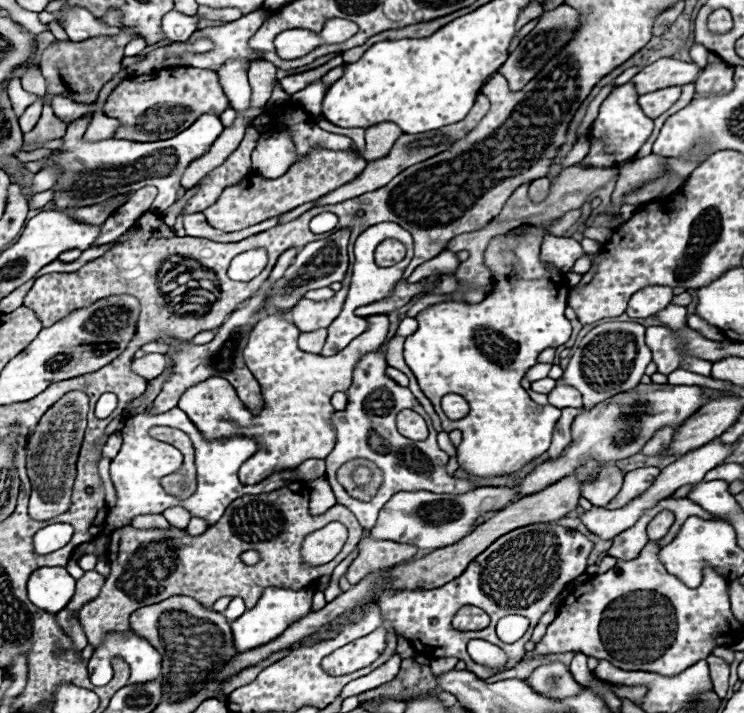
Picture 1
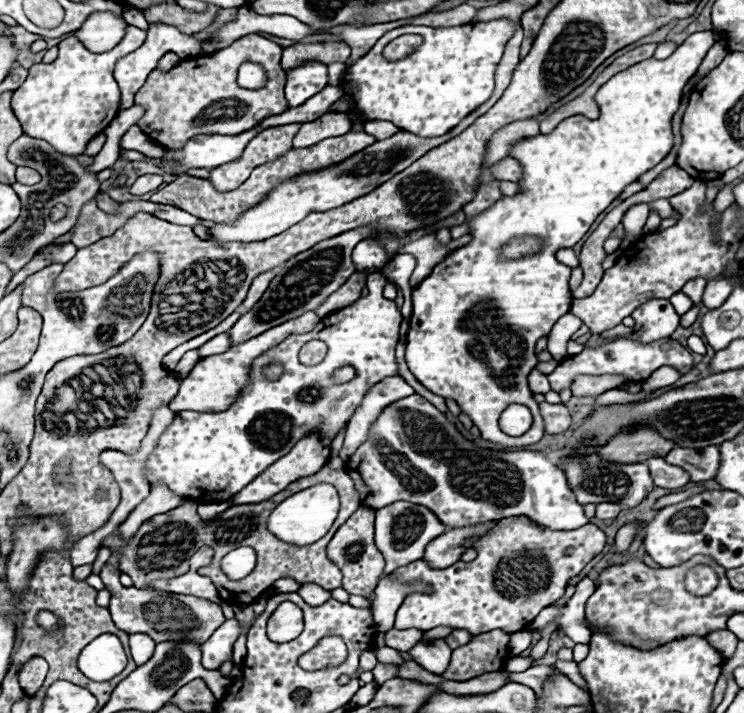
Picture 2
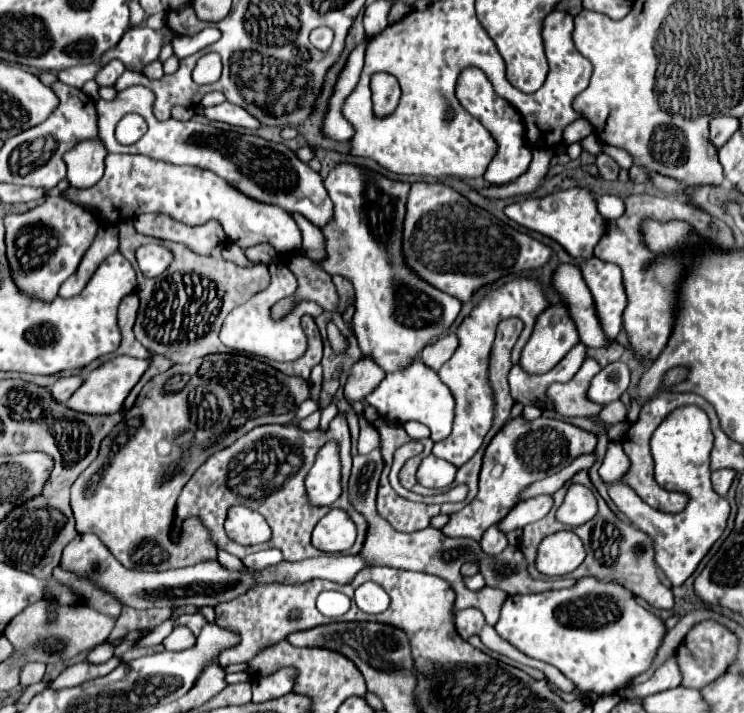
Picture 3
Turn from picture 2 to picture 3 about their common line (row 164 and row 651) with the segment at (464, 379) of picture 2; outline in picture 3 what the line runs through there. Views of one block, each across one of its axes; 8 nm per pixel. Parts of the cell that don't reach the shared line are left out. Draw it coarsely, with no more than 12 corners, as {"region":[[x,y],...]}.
{"region":[[614,582],[508,596],[494,630],[580,692],[648,670],[662,620]]}

